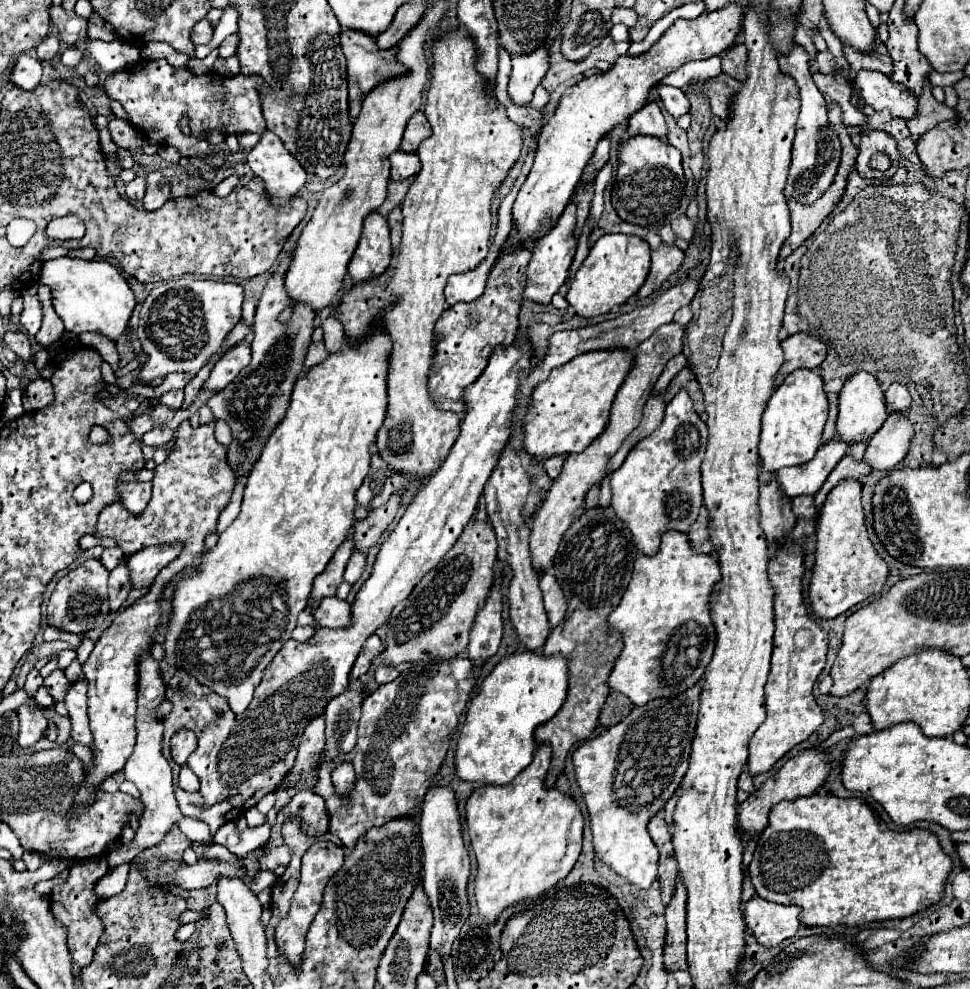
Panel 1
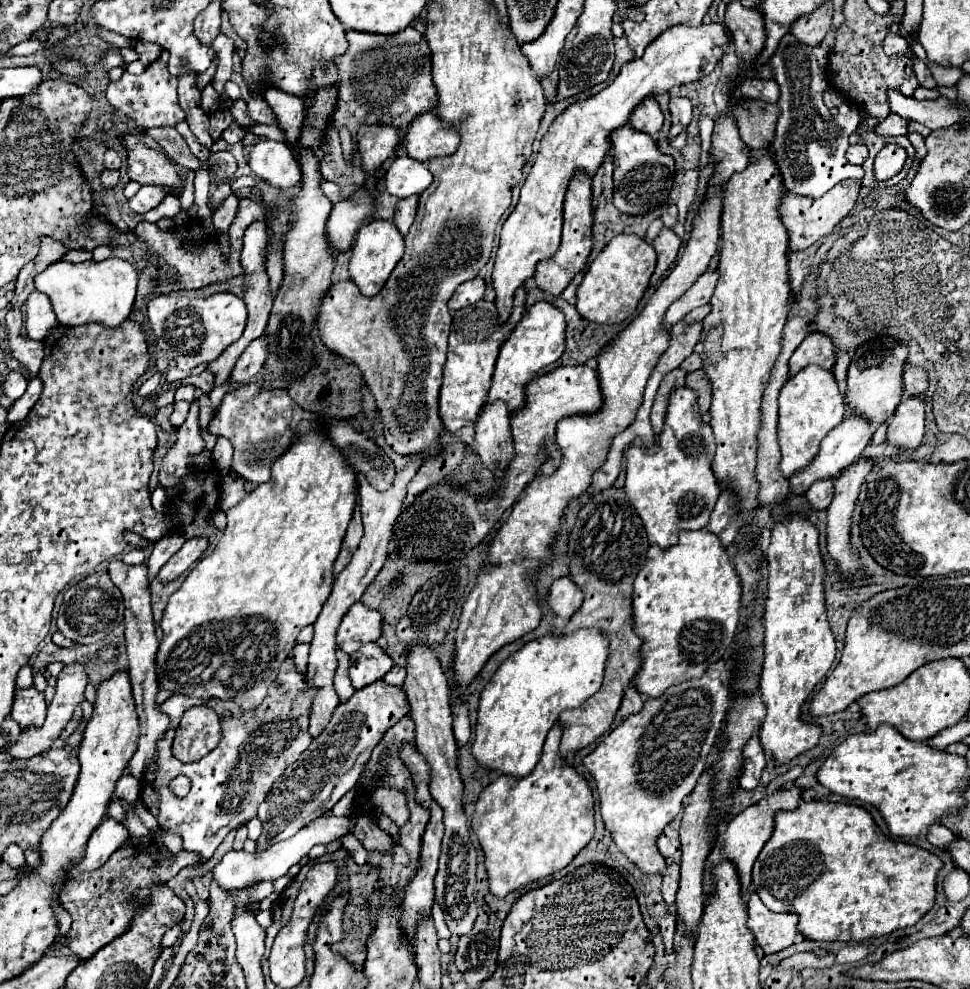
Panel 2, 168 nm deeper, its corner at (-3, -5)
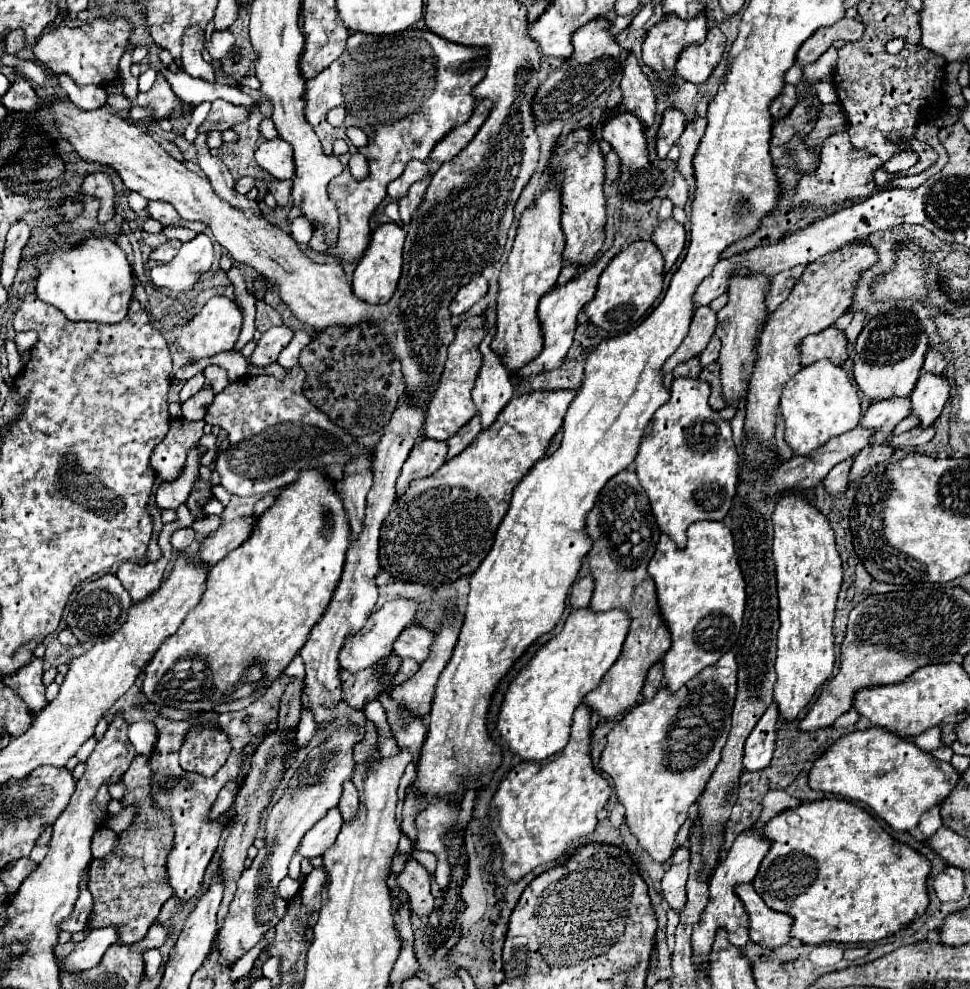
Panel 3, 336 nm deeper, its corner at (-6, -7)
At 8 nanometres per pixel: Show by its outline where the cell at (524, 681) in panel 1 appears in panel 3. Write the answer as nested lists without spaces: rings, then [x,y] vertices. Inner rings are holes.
[[[585,607],[567,617],[561,633],[541,647],[529,665],[513,679],[501,705],[497,731],[515,755],[521,759],[543,761],[569,743],[573,711],[617,661],[629,625],[631,615],[625,609],[595,613]]]

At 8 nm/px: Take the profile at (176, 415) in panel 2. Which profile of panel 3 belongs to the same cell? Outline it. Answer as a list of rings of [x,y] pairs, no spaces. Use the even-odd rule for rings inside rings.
[[[211,387],[201,389],[199,393],[195,393],[193,397],[189,397],[183,403],[183,419],[187,421],[201,421],[207,413],[207,407],[211,405],[211,401],[215,399],[215,391]]]

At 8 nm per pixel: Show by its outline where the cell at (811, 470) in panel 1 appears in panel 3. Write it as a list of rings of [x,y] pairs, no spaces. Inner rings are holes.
[[[891,397],[887,401],[875,401],[863,415],[861,425],[877,429],[873,441],[873,445],[877,445],[877,443],[885,443],[887,441],[885,437],[889,437],[895,425],[901,419],[905,419],[909,413],[911,413],[911,397]]]

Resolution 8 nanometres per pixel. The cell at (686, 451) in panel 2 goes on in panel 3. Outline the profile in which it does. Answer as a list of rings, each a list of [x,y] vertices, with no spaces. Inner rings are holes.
[[[675,377],[671,385],[671,399],[667,405],[659,407],[653,415],[653,429],[643,439],[639,453],[635,457],[639,481],[651,501],[655,519],[659,521],[661,533],[669,535],[677,547],[685,547],[687,527],[695,521],[723,521],[731,509],[731,501],[737,487],[739,475],[739,455],[731,437],[729,421],[721,419],[717,411],[709,407],[711,387],[707,381],[691,377]]]

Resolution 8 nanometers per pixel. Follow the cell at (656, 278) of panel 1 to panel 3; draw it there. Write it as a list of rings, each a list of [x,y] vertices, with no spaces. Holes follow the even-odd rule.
[[[673,217],[659,221],[657,229],[653,231],[653,243],[659,247],[659,251],[663,253],[665,259],[665,271],[669,271],[673,267],[673,263],[677,261],[677,257],[681,255],[683,247],[685,247],[685,229],[681,223],[677,223]]]

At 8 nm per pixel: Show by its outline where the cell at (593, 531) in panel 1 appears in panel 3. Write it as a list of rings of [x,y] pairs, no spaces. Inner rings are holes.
[[[633,467],[617,473],[605,483],[595,507],[587,515],[587,533],[593,541],[591,553],[587,555],[591,575],[595,579],[591,609],[609,611],[619,607],[631,613],[631,629],[619,659],[605,673],[599,687],[595,687],[583,699],[583,703],[589,705],[601,721],[605,721],[629,711],[639,701],[649,667],[661,661],[663,653],[667,653],[671,647],[671,633],[659,613],[655,583],[647,573],[647,563],[655,553],[661,531],[653,517],[647,493],[641,487]]]

